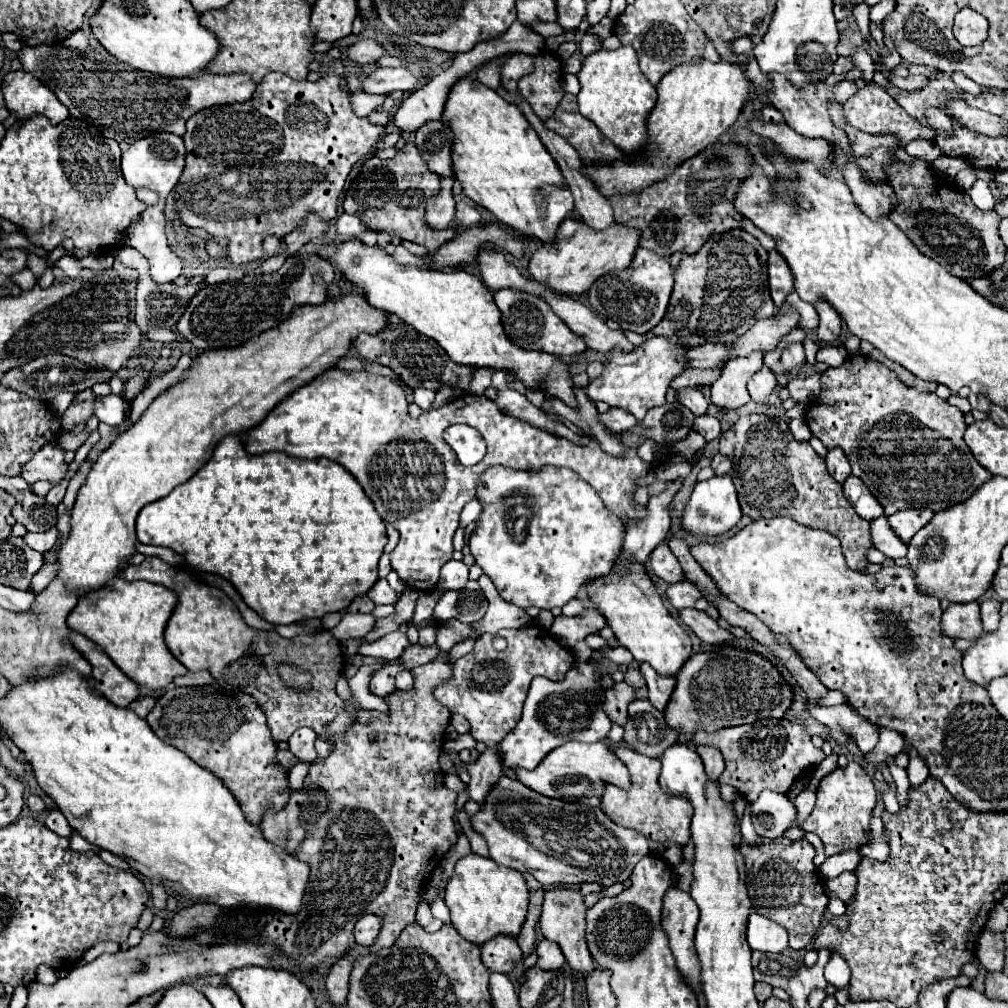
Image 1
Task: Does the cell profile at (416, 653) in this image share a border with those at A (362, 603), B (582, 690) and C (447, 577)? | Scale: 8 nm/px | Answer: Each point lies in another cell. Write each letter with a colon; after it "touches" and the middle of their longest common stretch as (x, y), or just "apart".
A: apart
B: apart
C: apart

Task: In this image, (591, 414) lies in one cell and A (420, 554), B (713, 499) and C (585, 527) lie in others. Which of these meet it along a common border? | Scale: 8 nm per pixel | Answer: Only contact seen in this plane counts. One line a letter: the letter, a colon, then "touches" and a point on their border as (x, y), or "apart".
A: touches (608, 451)
B: apart
C: apart

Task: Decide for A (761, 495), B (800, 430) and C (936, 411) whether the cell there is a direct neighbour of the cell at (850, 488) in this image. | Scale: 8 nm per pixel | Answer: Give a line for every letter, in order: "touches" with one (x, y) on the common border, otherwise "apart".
A: touches (852, 505)
B: apart
C: touches (870, 491)

